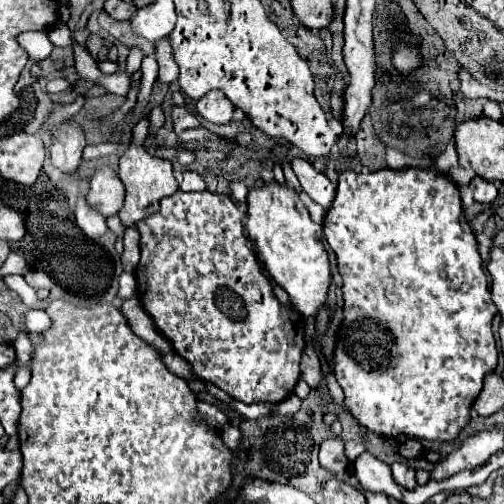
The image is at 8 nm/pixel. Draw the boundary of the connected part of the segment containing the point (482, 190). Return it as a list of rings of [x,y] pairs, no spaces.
[[[480,176],[472,178],[470,190],[472,190],[474,198],[476,198],[478,202],[484,202],[484,204],[494,202],[494,198],[496,198],[496,194],[498,194],[498,188],[496,188],[492,182],[486,182],[486,180],[480,178]]]

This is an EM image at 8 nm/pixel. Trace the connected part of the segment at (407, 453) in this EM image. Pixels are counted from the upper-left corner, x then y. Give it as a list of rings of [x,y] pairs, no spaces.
[[[408,438],[406,442],[402,442],[402,444],[398,446],[398,454],[400,454],[402,458],[416,458],[416,456],[420,456],[422,452],[424,452],[422,444],[420,444],[418,440],[414,440],[414,438]]]

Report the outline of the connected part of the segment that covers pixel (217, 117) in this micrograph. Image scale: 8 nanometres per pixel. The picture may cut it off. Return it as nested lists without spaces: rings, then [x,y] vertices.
[[[210,90],[208,94],[204,94],[196,102],[196,108],[202,118],[216,122],[216,124],[230,122],[232,112],[234,112],[234,104],[226,98],[226,94],[222,94],[222,90]]]

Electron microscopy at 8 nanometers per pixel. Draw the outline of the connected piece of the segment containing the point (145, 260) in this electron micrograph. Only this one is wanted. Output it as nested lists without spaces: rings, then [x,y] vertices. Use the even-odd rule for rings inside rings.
[[[178,190],[176,194],[164,198],[160,202],[160,210],[156,214],[152,214],[150,218],[138,222],[136,226],[140,230],[140,248],[142,248],[142,258],[140,264],[134,272],[136,282],[138,282],[138,300],[142,302],[144,310],[154,318],[154,324],[158,326],[158,330],[172,342],[174,350],[186,360],[190,362],[192,370],[196,376],[216,384],[218,388],[222,388],[224,392],[228,392],[232,398],[244,402],[244,404],[254,404],[254,402],[268,402],[268,404],[280,404],[282,400],[286,400],[290,394],[294,394],[294,386],[300,380],[300,360],[302,360],[302,352],[306,346],[304,340],[304,316],[300,312],[296,312],[290,306],[284,306],[274,290],[270,280],[260,272],[258,260],[254,256],[254,252],[248,248],[246,236],[244,236],[244,226],[242,226],[242,212],[236,208],[236,204],[232,202],[230,196],[226,194],[212,194],[208,190],[204,192],[182,192]]]

